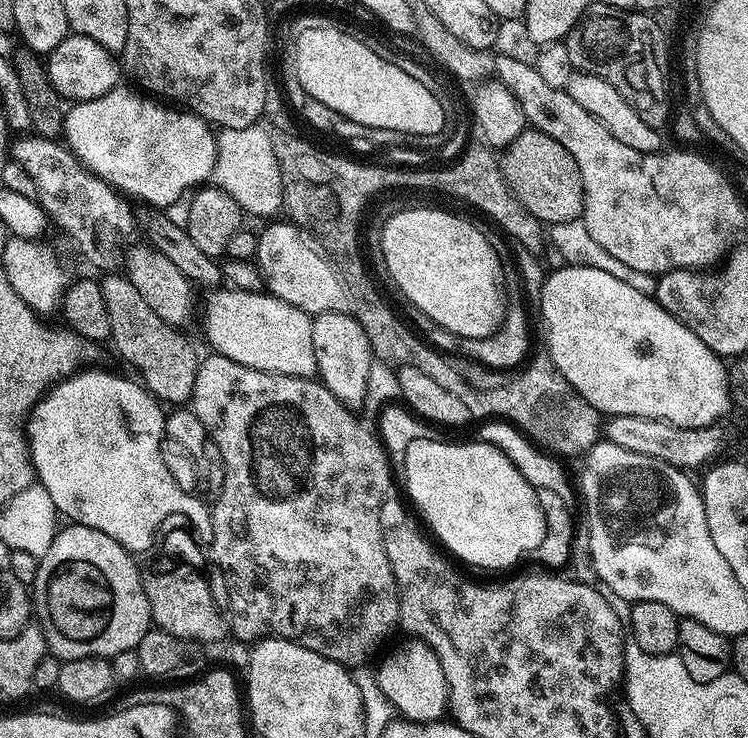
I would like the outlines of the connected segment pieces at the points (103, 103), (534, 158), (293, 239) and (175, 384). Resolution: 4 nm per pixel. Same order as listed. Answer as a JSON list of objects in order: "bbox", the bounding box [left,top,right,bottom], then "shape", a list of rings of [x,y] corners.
[{"bbox":[63,86,217,209],"shape":[[[117,86],[112,91],[102,94],[102,98],[73,103],[67,109],[64,118],[63,139],[73,155],[89,171],[101,176],[121,193],[129,197],[141,196],[153,209],[167,209],[169,207],[167,204],[174,203],[184,191],[187,193],[203,185],[211,177],[212,167],[216,161],[217,133],[213,131],[208,121],[203,120],[201,116],[195,116],[193,112],[177,110],[139,91],[123,92],[122,89],[123,87]]]},{"bbox":[504,127,584,226],"shape":[[[529,127],[527,132],[518,134],[518,138],[514,138],[514,142],[509,144],[505,151],[508,164],[504,164],[504,172],[508,172],[508,180],[512,180],[512,188],[516,187],[515,193],[520,192],[519,197],[525,200],[527,209],[542,225],[551,226],[583,217],[584,187],[582,178],[578,174],[578,162],[574,162],[574,158],[570,158],[566,146],[562,146],[562,142],[554,142],[554,138],[550,138],[550,134],[542,134],[536,128]]]},{"bbox":[254,222,348,314],"shape":[[[275,222],[268,226],[271,232],[267,236],[258,236],[258,250],[254,257],[264,276],[267,291],[282,302],[309,314],[348,312],[348,295],[344,292],[344,283],[340,281],[335,267],[317,259],[311,246],[292,228],[286,225],[279,228]]]},{"bbox":[100,275,198,406],"shape":[[[105,275],[100,280],[102,299],[110,313],[110,344],[126,363],[140,371],[139,379],[157,400],[168,406],[187,405],[192,398],[198,363],[195,346],[180,333],[183,331],[177,325],[162,322],[162,318],[150,310],[146,298],[138,294],[127,275],[112,275]]]}]

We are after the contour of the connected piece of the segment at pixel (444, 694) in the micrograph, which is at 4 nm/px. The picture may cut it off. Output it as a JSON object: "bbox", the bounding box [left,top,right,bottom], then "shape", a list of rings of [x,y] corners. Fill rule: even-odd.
{"bbox":[375,638,448,720],"shape":[[[415,638],[405,639],[405,644],[400,644],[384,661],[381,662],[380,668],[375,669],[376,680],[379,682],[383,693],[390,698],[393,709],[401,717],[407,720],[438,720],[445,715],[448,706],[448,687],[446,686],[446,678],[440,669],[438,658],[434,654],[434,650],[430,650],[428,644],[424,644],[421,640]]]}

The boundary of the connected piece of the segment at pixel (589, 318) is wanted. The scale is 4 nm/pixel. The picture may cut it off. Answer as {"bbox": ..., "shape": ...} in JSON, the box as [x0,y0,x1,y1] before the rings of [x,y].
{"bbox":[538,264,730,428],"shape":[[[568,264],[563,267],[557,272],[547,273],[547,280],[538,299],[540,316],[544,319],[545,326],[548,327],[546,351],[557,370],[566,378],[566,382],[570,382],[570,386],[574,386],[574,390],[578,390],[578,394],[582,394],[582,398],[586,398],[586,402],[590,402],[590,406],[594,406],[597,413],[605,417],[634,414],[642,418],[665,420],[679,428],[707,428],[715,425],[717,423],[715,420],[720,420],[727,414],[728,404],[730,405],[729,369],[725,361],[712,352],[710,346],[706,346],[706,342],[702,342],[702,338],[694,334],[694,330],[688,328],[685,321],[670,315],[649,293],[634,290],[634,286],[626,286],[622,278],[614,278],[614,274],[606,274],[606,270],[598,270],[581,264]]]}

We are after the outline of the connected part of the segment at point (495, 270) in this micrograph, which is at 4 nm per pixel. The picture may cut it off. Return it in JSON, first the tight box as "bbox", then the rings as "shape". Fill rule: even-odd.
{"bbox":[378,208,505,338],"shape":[[[404,208],[388,221],[383,221],[378,232],[380,252],[388,267],[388,276],[400,287],[407,303],[418,306],[438,326],[466,338],[492,336],[503,322],[505,290],[500,269],[501,253],[471,224],[452,212],[440,208]]]}

